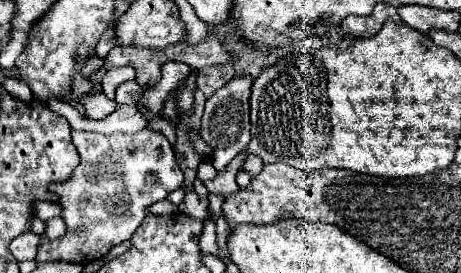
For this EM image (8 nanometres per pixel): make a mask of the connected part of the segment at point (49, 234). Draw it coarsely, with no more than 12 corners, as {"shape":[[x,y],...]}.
{"shape":[[61,217],[45,221],[45,237],[57,239],[65,231]]}

